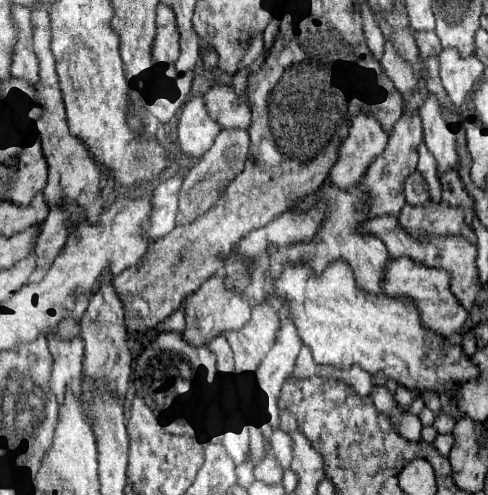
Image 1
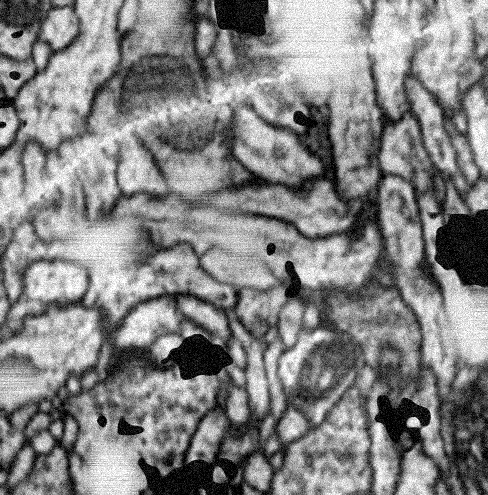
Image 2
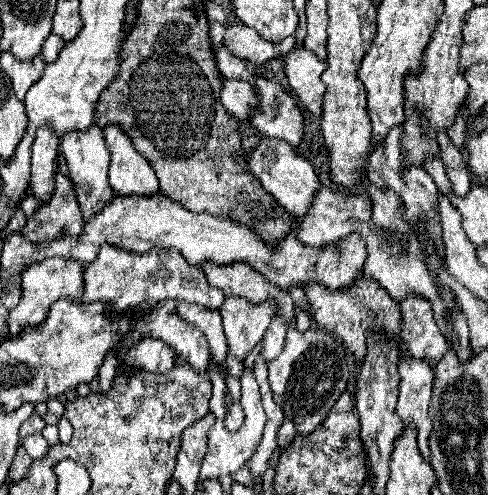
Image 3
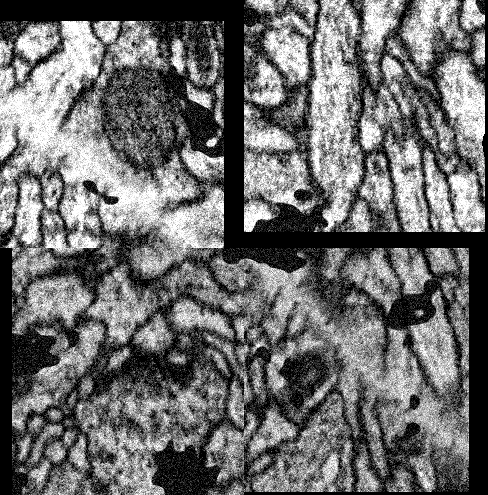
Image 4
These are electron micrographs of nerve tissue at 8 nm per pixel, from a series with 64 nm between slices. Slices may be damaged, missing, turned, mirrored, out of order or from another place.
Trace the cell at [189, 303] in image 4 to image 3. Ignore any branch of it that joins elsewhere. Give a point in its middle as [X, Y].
[209, 322]

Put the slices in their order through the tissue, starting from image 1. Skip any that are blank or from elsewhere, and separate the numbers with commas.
1, 3, 2, 4

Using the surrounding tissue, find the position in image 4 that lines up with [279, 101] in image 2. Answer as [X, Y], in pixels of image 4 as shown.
[259, 84]

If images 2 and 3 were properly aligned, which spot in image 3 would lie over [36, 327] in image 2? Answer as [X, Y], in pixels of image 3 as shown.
[27, 331]

